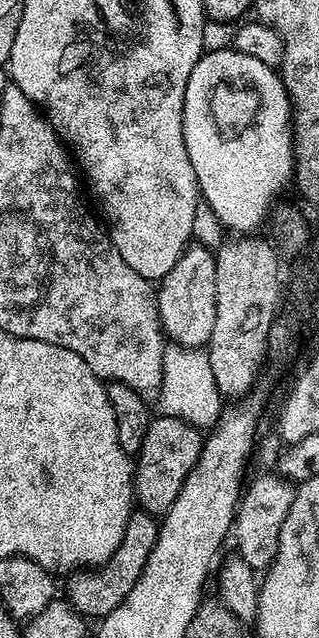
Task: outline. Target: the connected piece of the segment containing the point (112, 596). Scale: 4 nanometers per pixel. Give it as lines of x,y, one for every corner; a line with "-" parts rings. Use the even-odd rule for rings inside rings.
141,510
131,512
130,521
124,530
122,544
116,550
116,554
112,554
108,563
93,570
75,571
67,579
71,580
66,584
64,596
69,604
86,618
91,618
90,616
101,618
112,610
116,610
116,606
120,606
120,602
126,597
128,590
132,590
132,586
136,586
136,582
148,562
148,554
152,554
152,550
156,546
158,525
159,521
148,512

